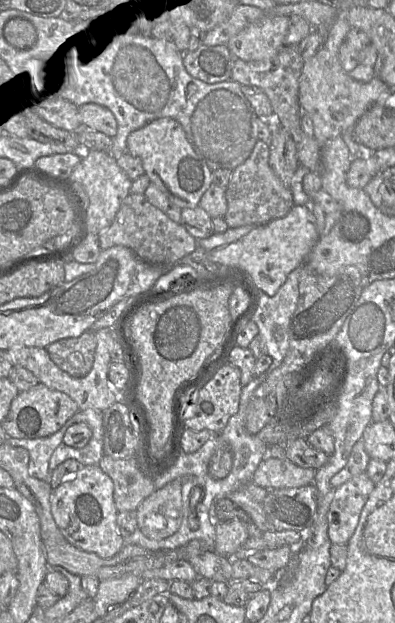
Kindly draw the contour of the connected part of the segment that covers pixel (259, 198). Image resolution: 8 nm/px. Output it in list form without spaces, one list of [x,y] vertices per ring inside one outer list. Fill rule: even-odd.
[[[258,140],[249,158],[232,170],[226,189],[227,211],[224,219],[229,228],[263,225],[285,217],[294,205],[292,191],[270,166],[270,145]]]

